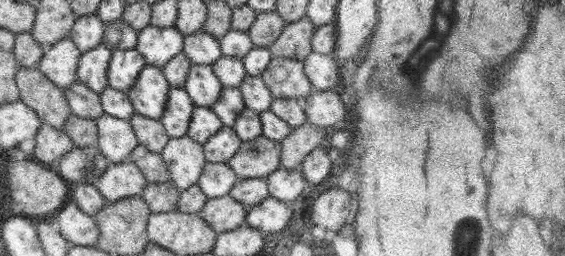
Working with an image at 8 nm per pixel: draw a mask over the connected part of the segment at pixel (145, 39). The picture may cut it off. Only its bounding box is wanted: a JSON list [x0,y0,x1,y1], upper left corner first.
[135,25,184,66]

